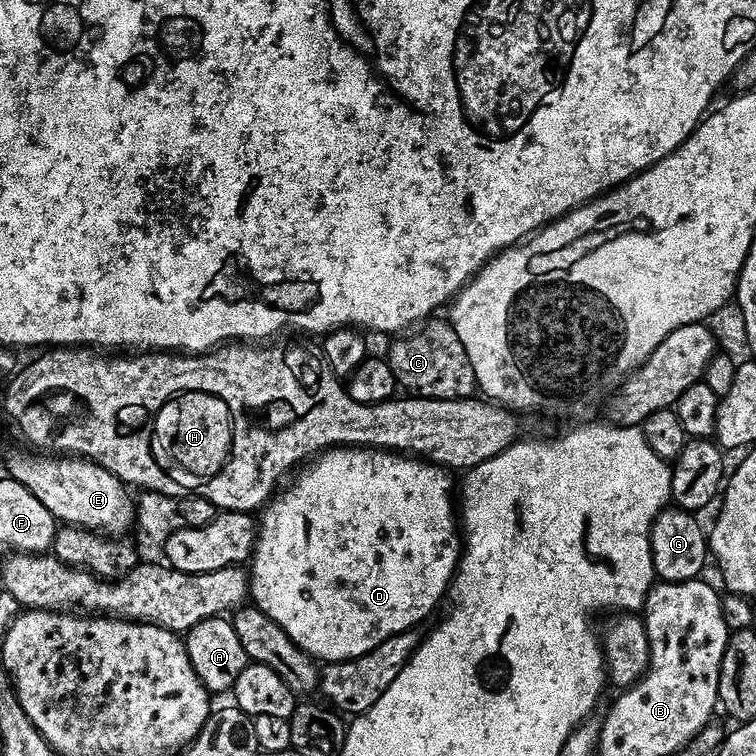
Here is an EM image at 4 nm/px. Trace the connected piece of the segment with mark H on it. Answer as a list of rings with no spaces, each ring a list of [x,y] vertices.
[[[190,391],[179,393],[167,401],[163,414],[153,419],[152,458],[157,469],[176,486],[192,492],[201,489],[203,484],[221,469],[232,450],[232,415],[226,402],[209,392]]]

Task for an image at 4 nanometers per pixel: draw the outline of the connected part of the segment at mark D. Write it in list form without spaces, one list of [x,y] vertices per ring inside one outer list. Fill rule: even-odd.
[[[328,448],[319,456],[307,461],[291,477],[292,485],[285,492],[284,489],[277,491],[259,513],[256,547],[252,549],[250,557],[251,603],[262,609],[270,618],[274,618],[274,622],[282,626],[282,630],[292,641],[317,662],[358,658],[374,650],[374,646],[378,646],[386,638],[415,629],[416,623],[426,619],[435,610],[436,603],[445,599],[448,585],[452,583],[452,577],[456,574],[456,564],[460,560],[462,536],[458,531],[458,512],[454,507],[452,476],[453,473],[449,469],[441,468],[439,464],[431,464],[429,460],[411,454],[389,452],[382,448]]]

